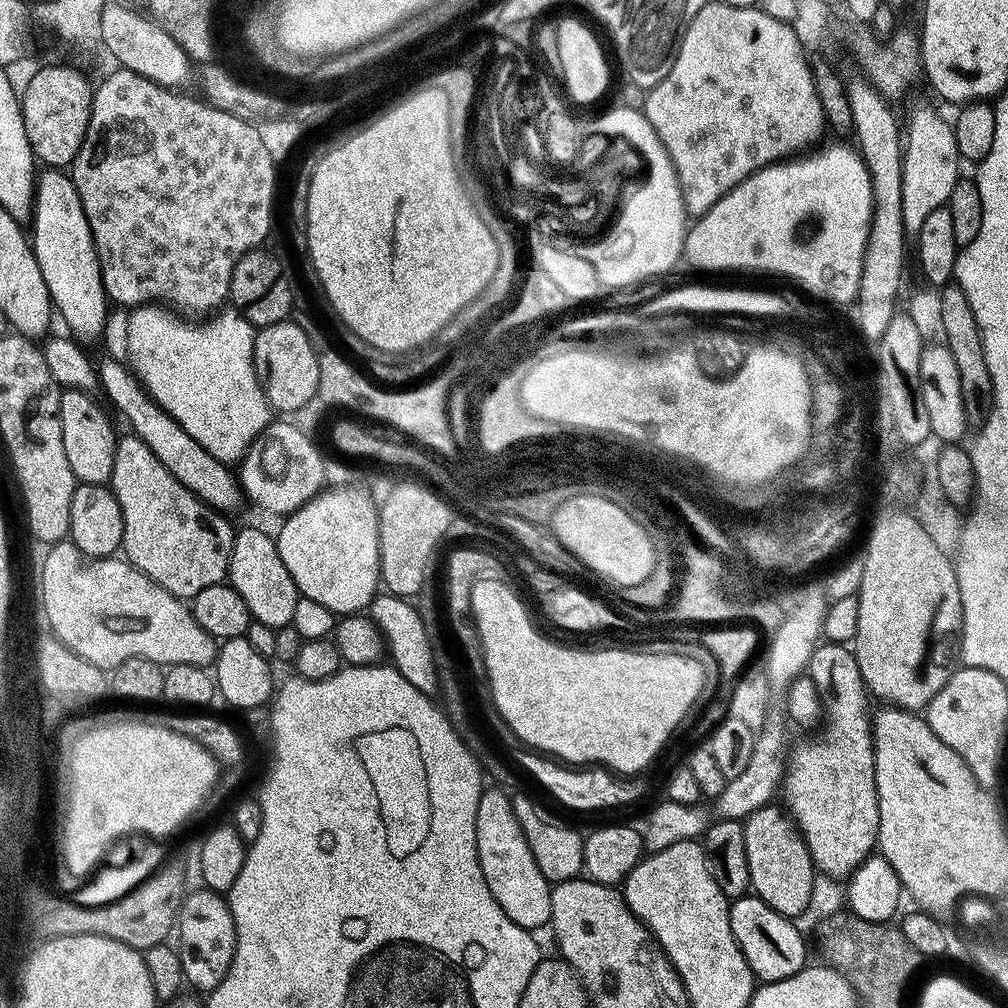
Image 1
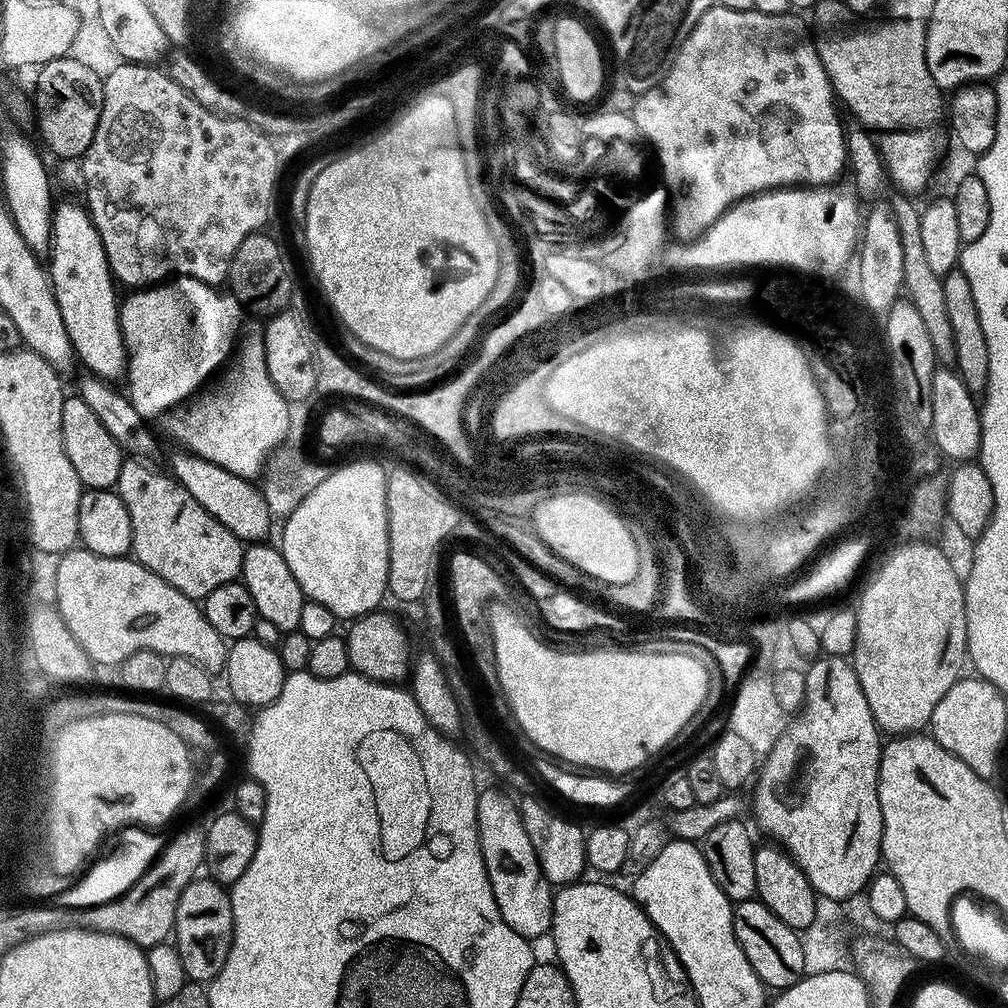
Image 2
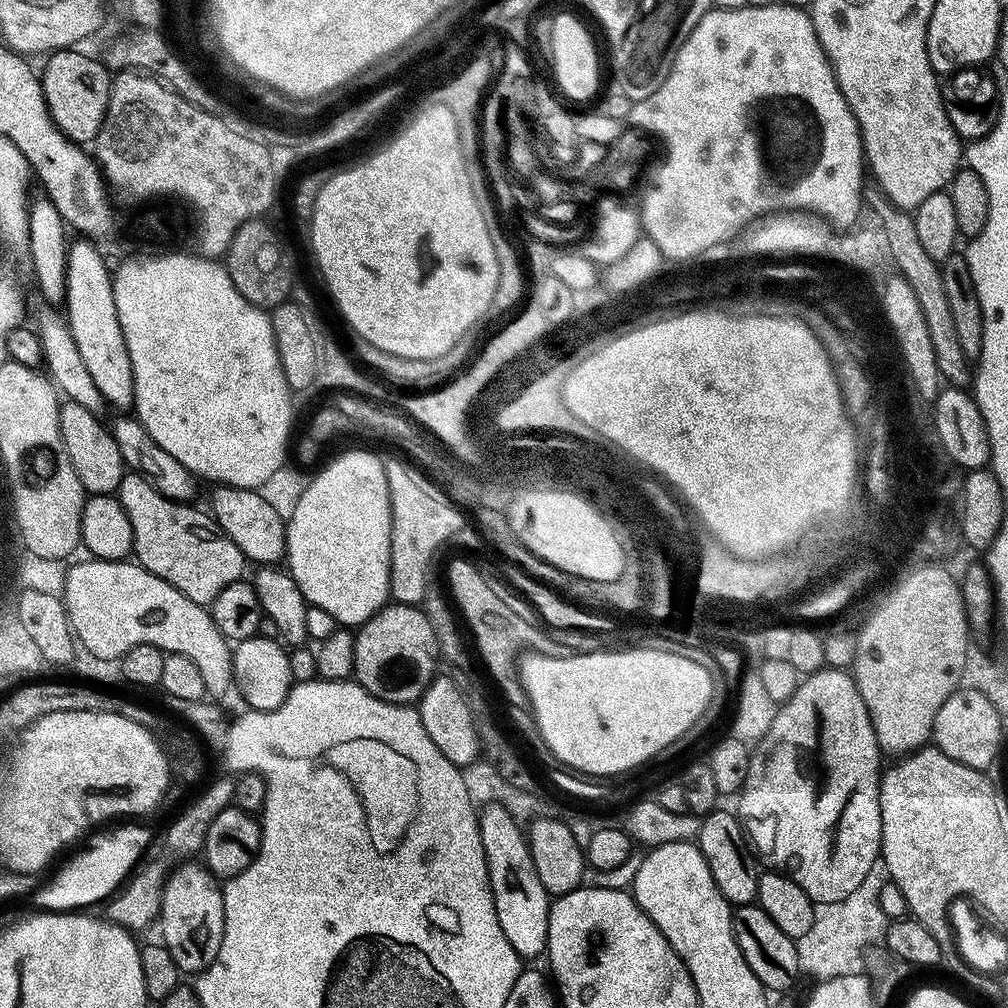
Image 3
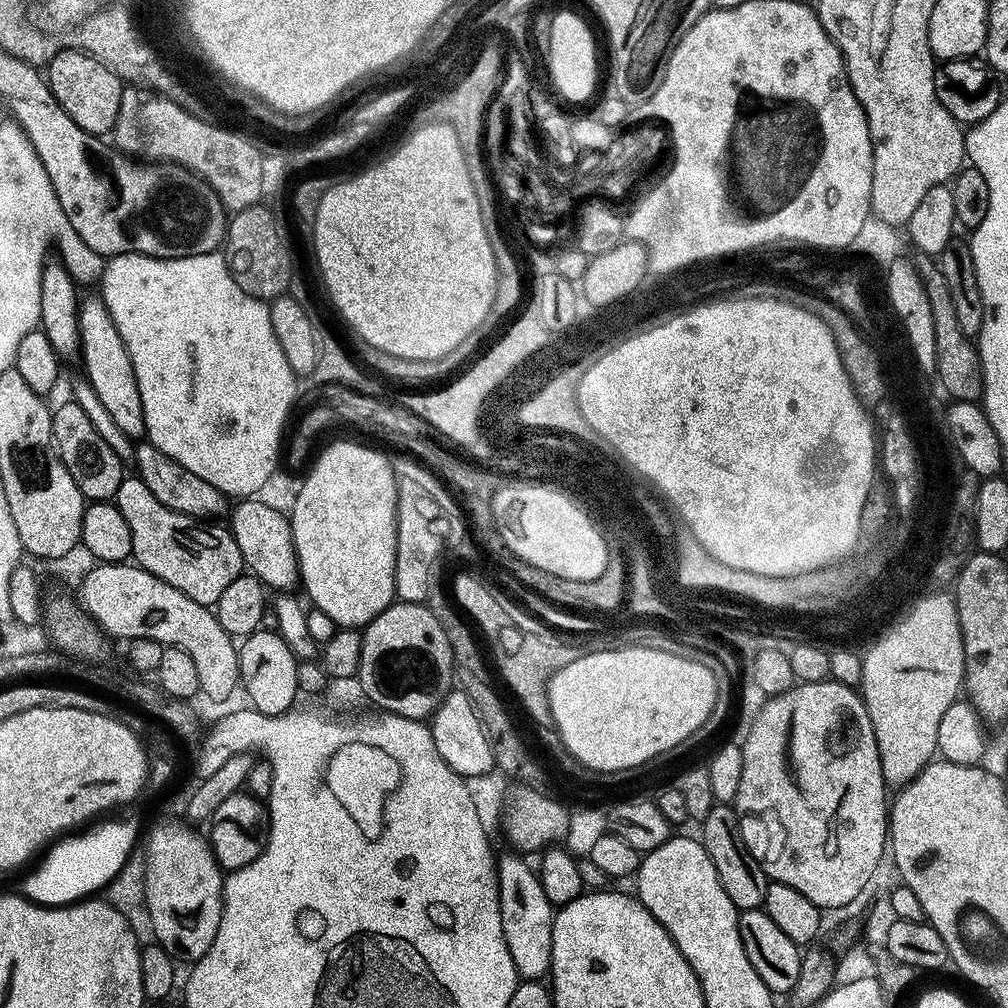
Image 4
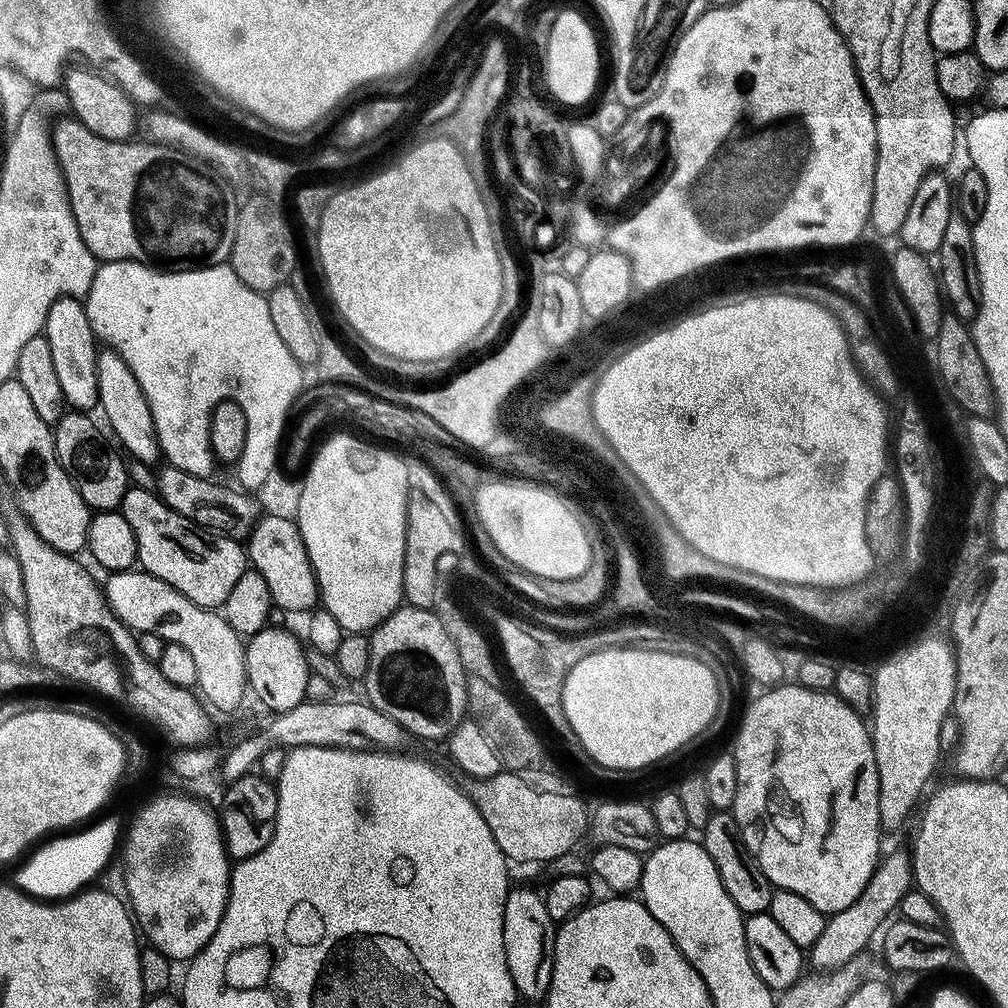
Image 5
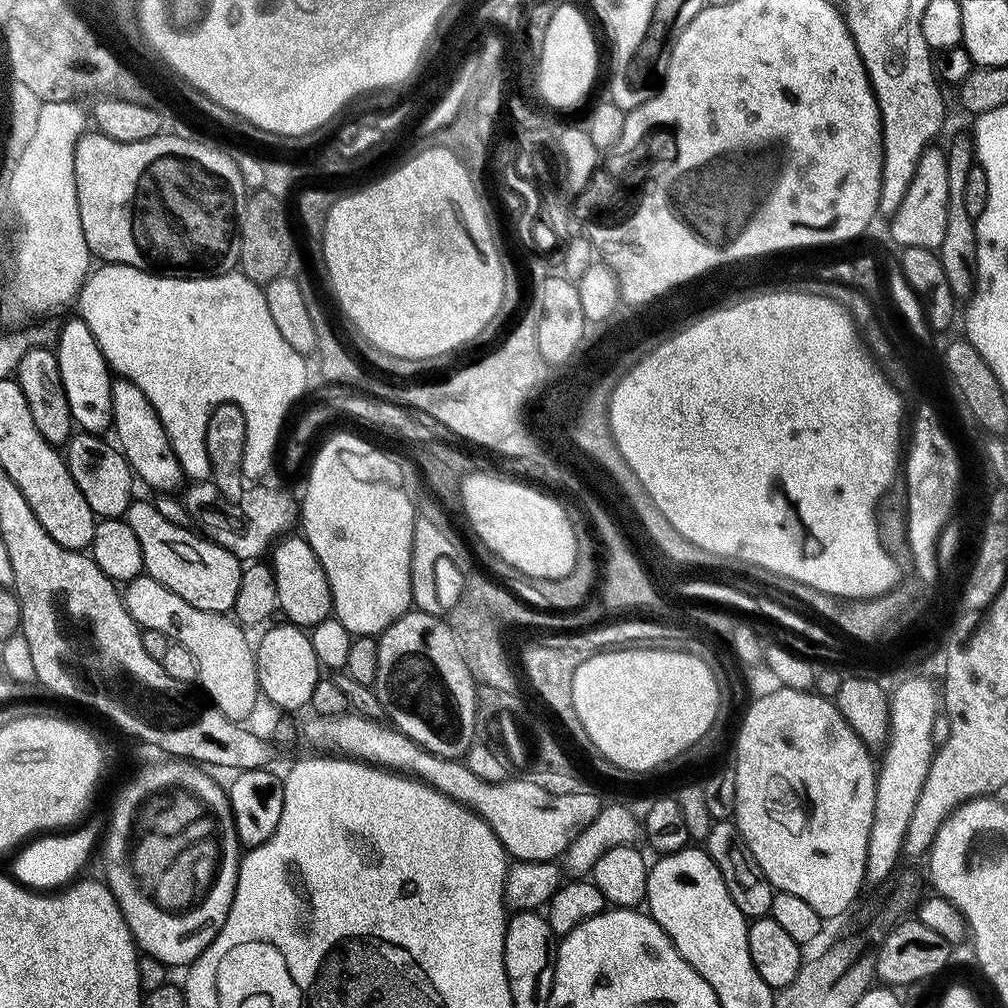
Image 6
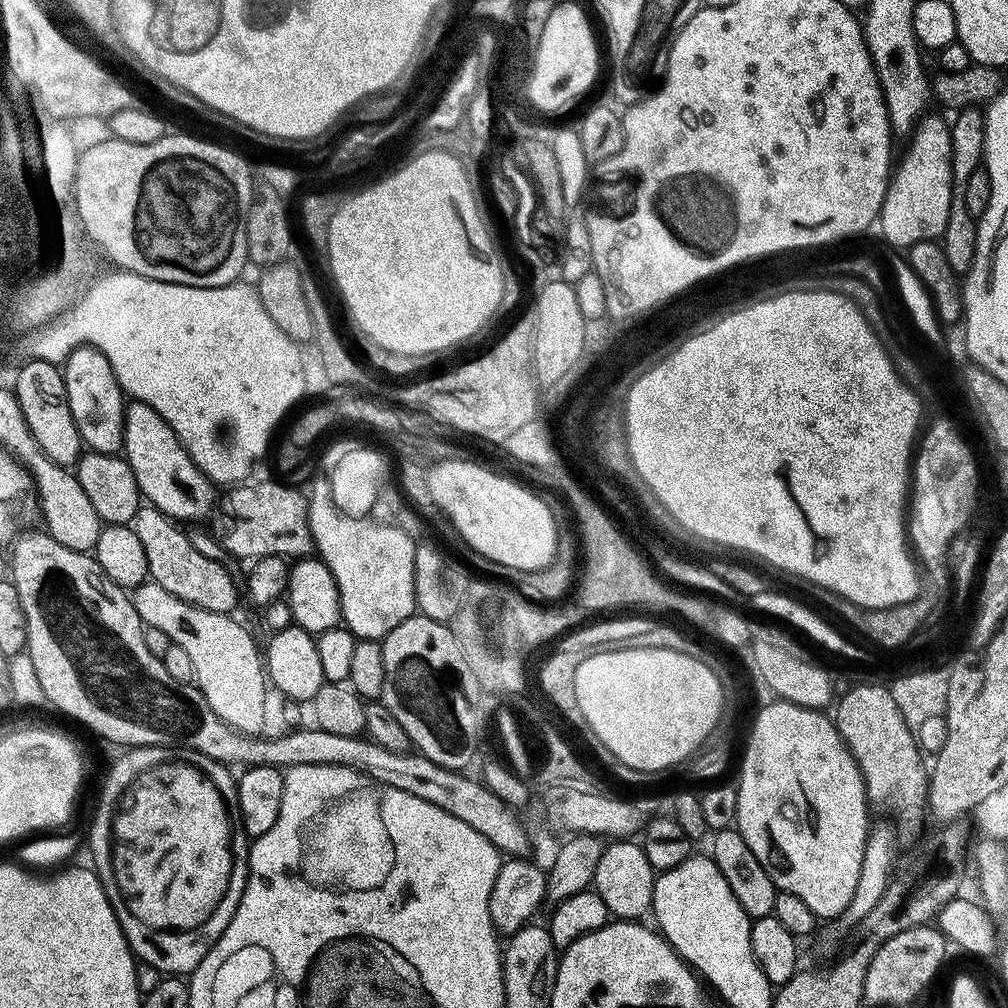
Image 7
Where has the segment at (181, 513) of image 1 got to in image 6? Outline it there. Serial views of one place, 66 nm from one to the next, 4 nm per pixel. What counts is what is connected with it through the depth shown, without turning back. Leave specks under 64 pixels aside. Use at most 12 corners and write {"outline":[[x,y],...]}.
{"outline":[[148,500],[126,519],[147,576],[198,610],[233,611],[234,553]]}

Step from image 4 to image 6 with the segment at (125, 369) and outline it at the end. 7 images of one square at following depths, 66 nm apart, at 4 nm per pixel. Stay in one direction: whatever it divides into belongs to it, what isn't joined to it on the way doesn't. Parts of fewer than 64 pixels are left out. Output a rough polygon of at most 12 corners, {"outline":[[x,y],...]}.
{"outline":[[112,382],[110,428],[139,479],[160,492],[185,483],[150,398]]}

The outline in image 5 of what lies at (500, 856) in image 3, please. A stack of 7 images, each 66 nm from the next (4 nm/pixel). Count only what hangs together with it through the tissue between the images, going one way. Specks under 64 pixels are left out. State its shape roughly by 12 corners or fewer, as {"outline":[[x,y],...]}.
{"outline":[[509,891],[506,966],[521,1001],[543,1001],[557,921],[539,891]]}

